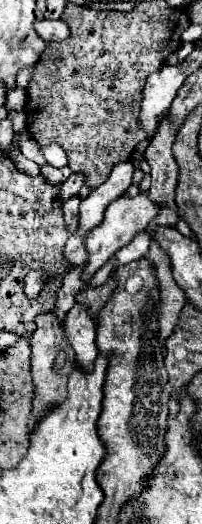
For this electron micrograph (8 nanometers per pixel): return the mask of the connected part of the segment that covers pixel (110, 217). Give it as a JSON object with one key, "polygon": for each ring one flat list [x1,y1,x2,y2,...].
{"polygon":[[140,191,140,193,134,195,134,197,122,195,122,197,118,197,116,201,112,201,112,203,106,207,104,221,98,225,98,229,92,229,90,235,86,237,86,247,88,247,90,259,88,259,88,267,86,267,86,271,84,271,84,281,88,281,120,247,128,245,136,233,144,231,144,229,148,227,148,223,150,223,156,215,158,215,158,203,150,201,148,191]]}

